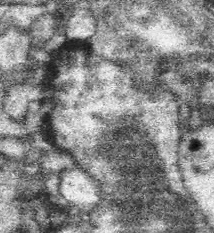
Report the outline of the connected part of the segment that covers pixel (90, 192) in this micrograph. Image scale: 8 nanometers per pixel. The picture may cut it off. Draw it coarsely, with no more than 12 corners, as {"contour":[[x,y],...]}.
{"contour":[[76,165],[61,171],[58,193],[82,213],[99,199],[97,183]]}

